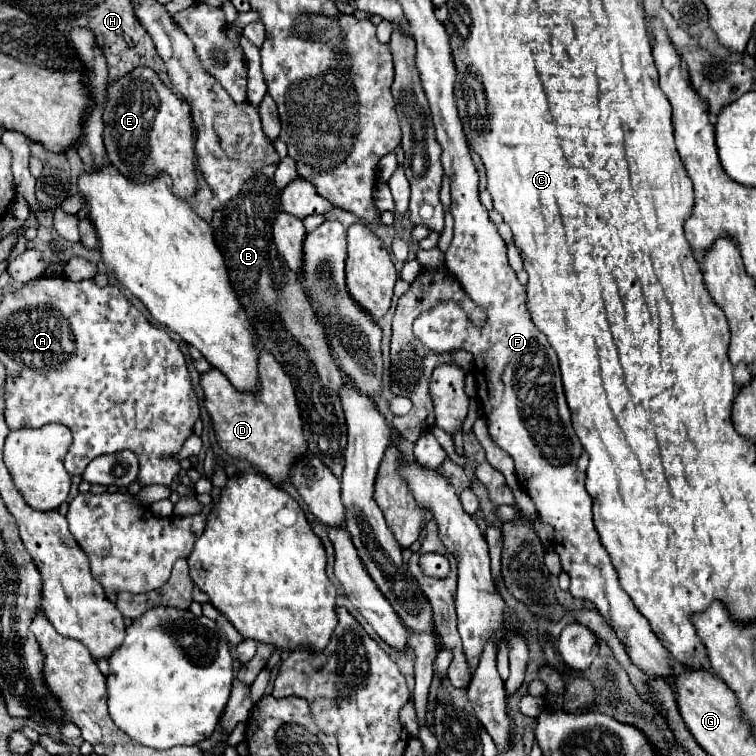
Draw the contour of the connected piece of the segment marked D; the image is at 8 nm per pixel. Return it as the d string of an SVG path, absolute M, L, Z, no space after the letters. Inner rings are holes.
M258 349L258 391L256 393L246 393L246 391L238 391L222 371L218 369L210 369L206 373L200 375L200 387L206 395L206 411L214 423L214 433L218 439L218 445L232 455L234 459L244 459L248 461L254 469L258 469L260 473L266 473L268 479L272 483L282 483L288 479L290 473L290 465L294 463L294 459L298 459L304 451L306 451L306 439L302 435L302 421L300 421L300 413L296 411L296 397L294 397L294 387L290 377L282 371L282 367L276 363L276 359Z

